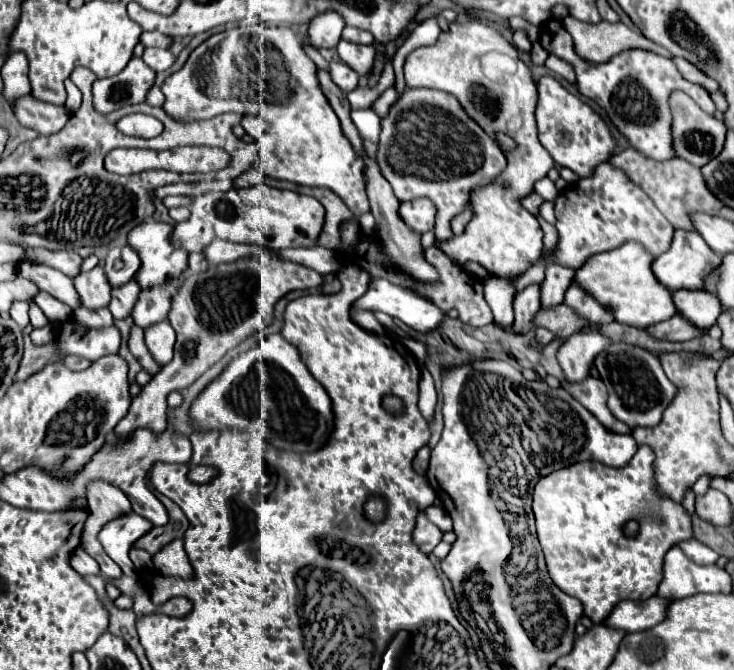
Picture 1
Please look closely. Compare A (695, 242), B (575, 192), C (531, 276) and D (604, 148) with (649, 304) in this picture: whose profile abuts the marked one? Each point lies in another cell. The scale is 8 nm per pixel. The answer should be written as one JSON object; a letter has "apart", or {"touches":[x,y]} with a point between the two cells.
{"A":{"touches":[658,278]},"B":{"touches":[616,248]},"C":"apart","D":"apart"}

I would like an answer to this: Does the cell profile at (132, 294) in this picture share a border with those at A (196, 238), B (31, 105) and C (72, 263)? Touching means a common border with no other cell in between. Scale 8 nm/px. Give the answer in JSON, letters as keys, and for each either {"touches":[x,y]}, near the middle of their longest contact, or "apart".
{"A":"apart","B":"apart","C":"apart"}

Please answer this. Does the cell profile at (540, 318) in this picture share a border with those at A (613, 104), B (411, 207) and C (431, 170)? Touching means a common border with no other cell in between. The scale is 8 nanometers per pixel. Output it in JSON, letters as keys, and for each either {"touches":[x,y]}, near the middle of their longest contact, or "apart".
{"A":"apart","B":"apart","C":"apart"}

